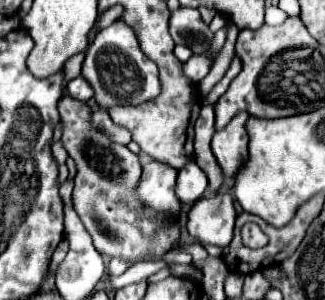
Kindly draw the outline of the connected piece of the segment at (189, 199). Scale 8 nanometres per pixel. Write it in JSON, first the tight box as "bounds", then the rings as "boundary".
{"bounds":[175,162,207,204],"boundary":[[[191,162],[183,170],[179,170],[175,194],[181,204],[193,204],[195,200],[201,198],[205,188],[207,188],[207,176],[195,162]]]}

